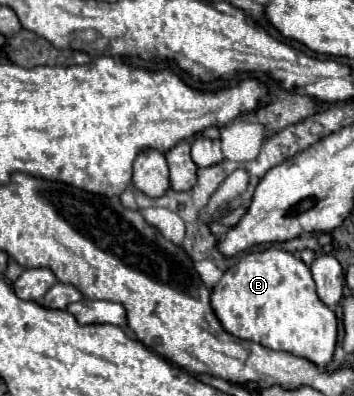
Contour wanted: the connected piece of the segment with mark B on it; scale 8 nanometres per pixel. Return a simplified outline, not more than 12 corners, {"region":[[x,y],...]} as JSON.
{"region":[[290,251],[248,253],[214,285],[234,337],[326,367],[336,315]]}

